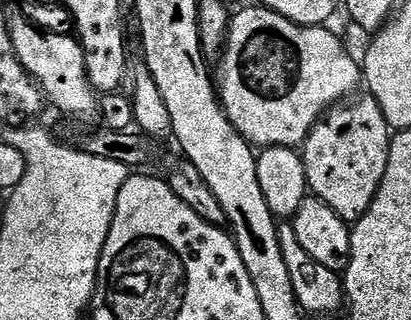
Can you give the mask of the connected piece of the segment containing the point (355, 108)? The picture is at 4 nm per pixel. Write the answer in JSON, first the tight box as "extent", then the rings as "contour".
{"extent":[301,97,393,225],"contour":[[[370,97],[359,98],[352,98],[342,105],[330,108],[307,134],[307,142],[301,148],[310,194],[329,205],[329,209],[333,209],[333,213],[340,215],[348,225],[358,223],[359,218],[373,205],[387,172],[393,138],[393,132],[385,121],[385,113],[381,113],[381,105],[377,105],[377,101]]]}

